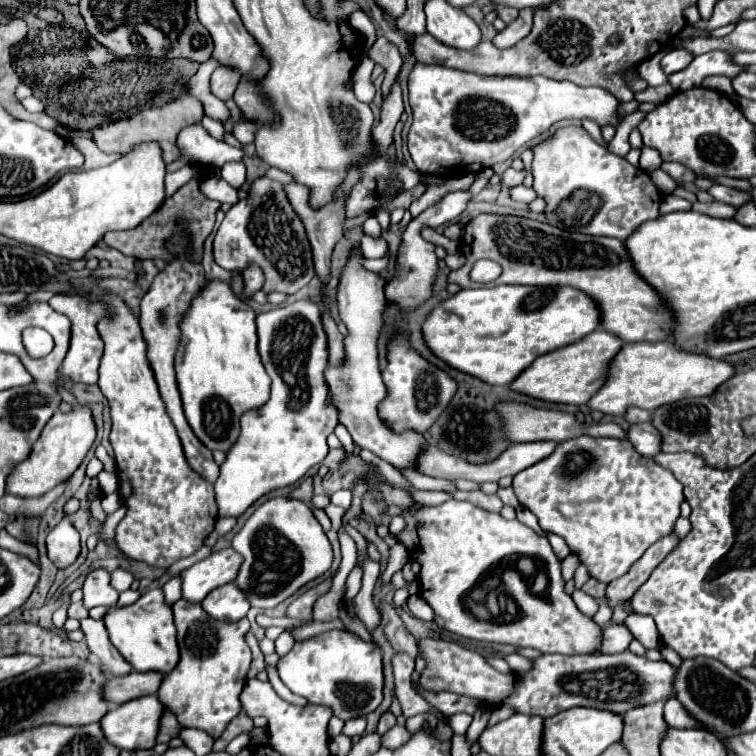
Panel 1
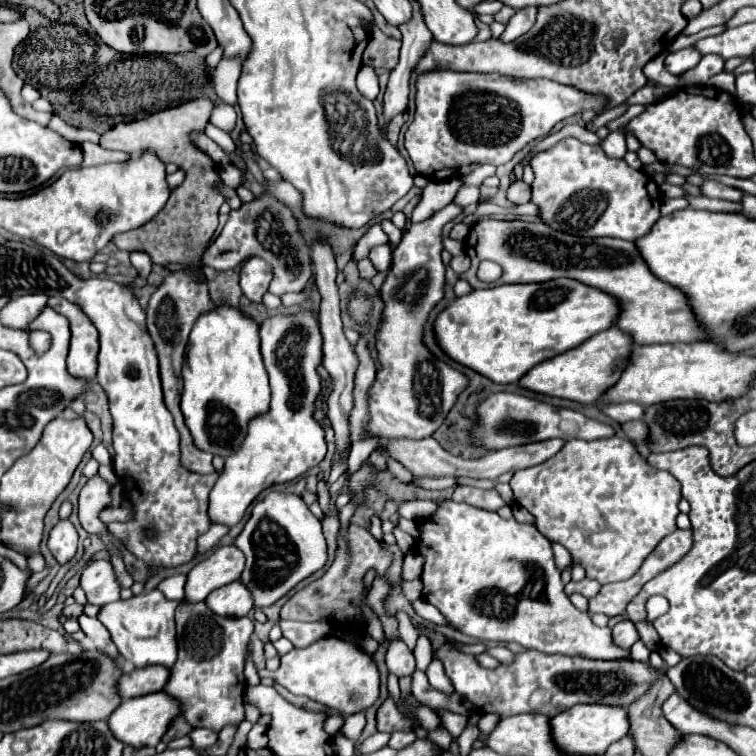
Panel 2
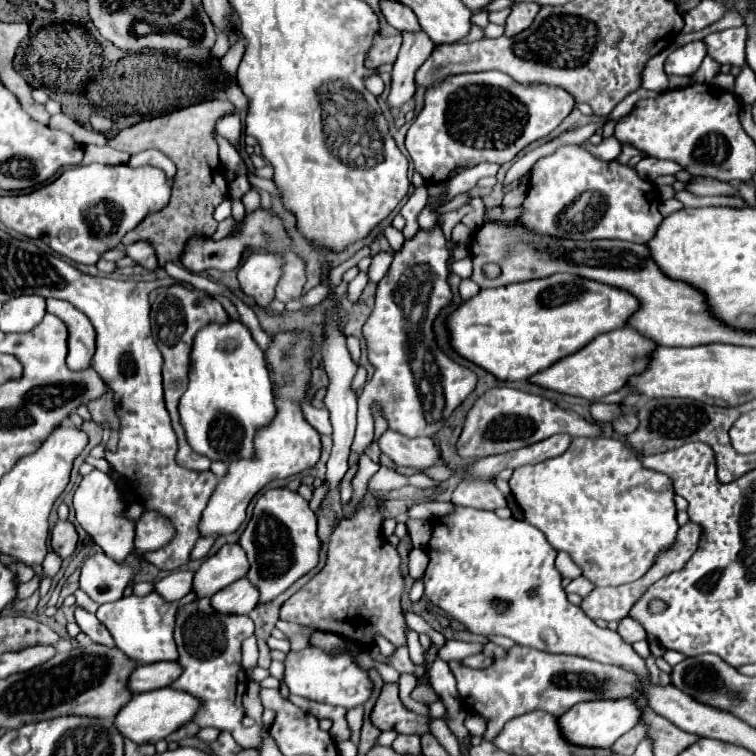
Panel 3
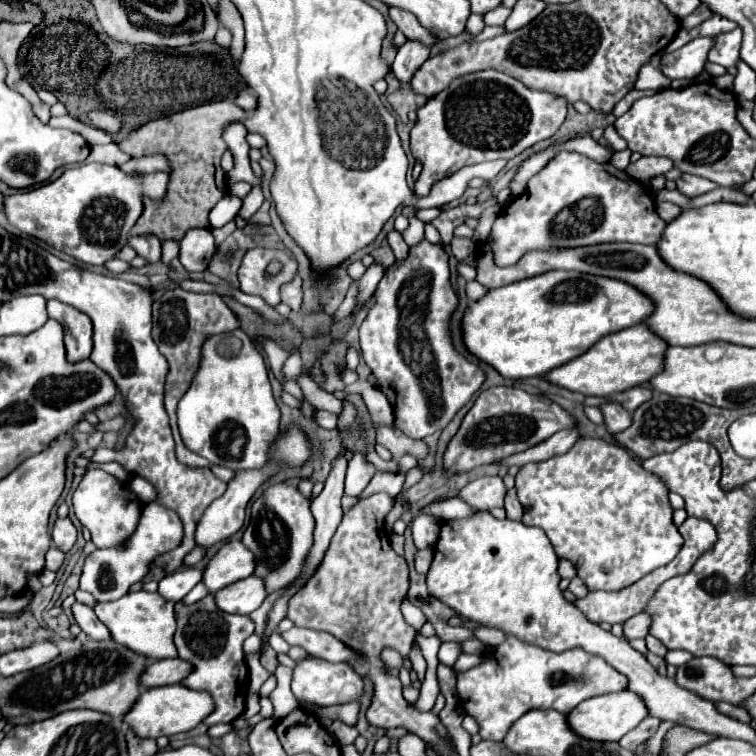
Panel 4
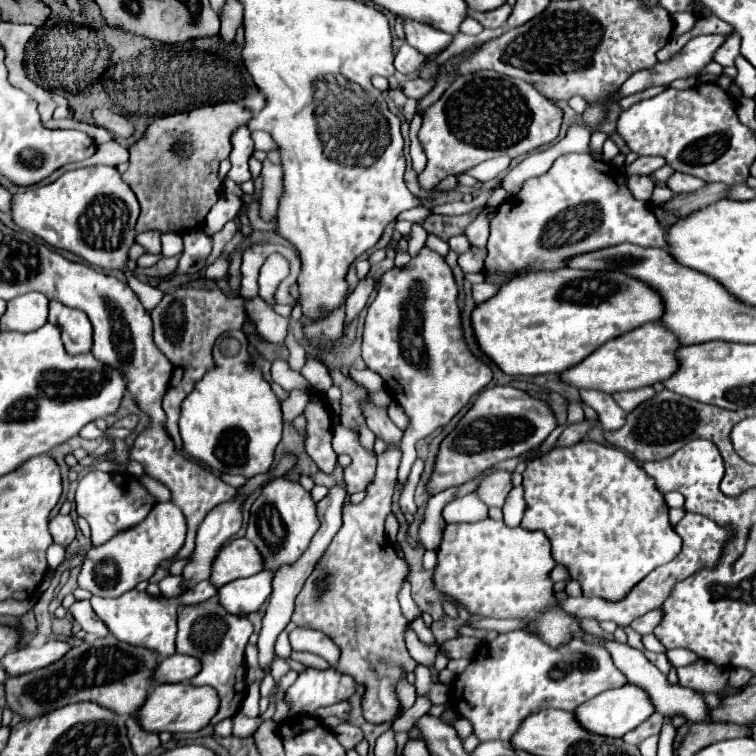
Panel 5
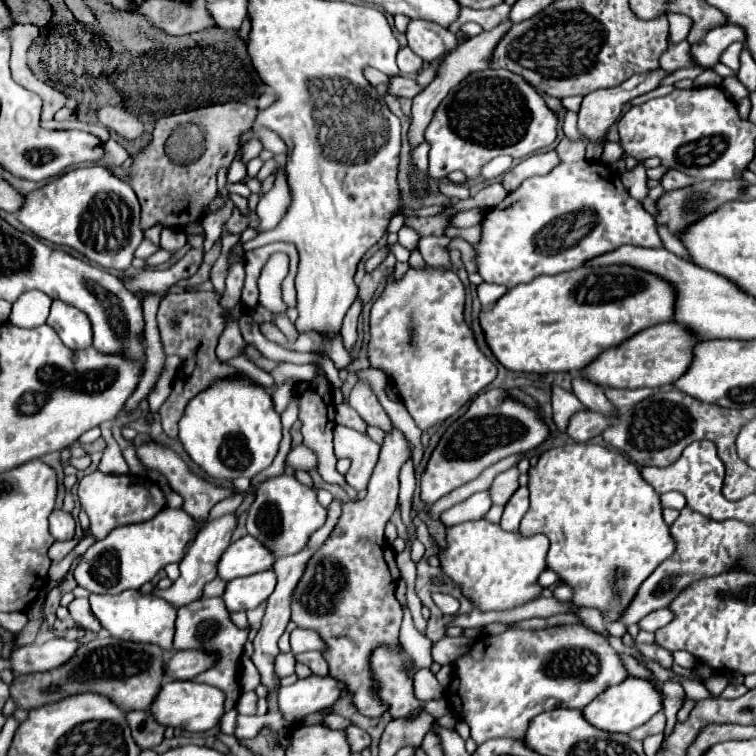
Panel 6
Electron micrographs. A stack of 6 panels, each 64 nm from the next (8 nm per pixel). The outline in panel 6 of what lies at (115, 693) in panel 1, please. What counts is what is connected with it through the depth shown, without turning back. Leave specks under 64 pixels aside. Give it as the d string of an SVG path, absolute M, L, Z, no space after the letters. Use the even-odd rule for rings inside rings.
M176 652L168 662L166 662L166 676L170 678L178 678L178 680L192 680L194 676L198 676L200 672L208 670L214 664L212 656L208 656L206 652Z

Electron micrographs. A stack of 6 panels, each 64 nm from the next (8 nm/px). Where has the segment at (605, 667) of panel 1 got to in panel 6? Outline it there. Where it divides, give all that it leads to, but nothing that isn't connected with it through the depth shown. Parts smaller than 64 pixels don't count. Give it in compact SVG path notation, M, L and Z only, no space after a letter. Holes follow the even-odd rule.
M554 626L546 630L516 630L510 628L502 634L486 634L476 640L470 652L456 660L454 678L446 690L450 708L458 718L462 718L470 730L476 744L482 744L492 738L522 738L528 722L544 710L554 708L584 708L600 692L610 686L620 684L628 672L622 672L616 650L598 634L584 626Z

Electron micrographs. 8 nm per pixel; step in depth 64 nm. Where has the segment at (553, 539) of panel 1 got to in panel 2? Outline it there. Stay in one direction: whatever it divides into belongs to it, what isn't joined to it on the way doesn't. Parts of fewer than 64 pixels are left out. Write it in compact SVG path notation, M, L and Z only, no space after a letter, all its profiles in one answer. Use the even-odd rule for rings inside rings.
M552 542L552 548L554 548L554 558L556 558L556 566L560 570L564 570L568 564L572 564L572 558L570 558L570 552L562 546L562 544L556 544Z

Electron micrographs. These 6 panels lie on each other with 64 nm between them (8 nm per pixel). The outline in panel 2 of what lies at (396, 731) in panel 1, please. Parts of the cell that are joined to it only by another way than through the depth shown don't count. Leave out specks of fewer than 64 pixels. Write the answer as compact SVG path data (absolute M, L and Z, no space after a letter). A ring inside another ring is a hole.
M392 732L388 746L390 748L404 748L404 746L412 744L412 740L416 740L414 732Z

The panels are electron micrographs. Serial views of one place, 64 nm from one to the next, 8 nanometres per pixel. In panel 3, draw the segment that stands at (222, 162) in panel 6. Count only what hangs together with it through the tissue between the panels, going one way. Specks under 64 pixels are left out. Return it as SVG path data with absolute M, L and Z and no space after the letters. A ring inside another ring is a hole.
M212 98L204 100L200 104L192 104L188 108L152 118L152 120L142 120L130 128L120 130L114 138L108 138L108 146L128 152L128 154L138 154L148 148L156 148L162 154L166 154L178 168L174 184L172 184L172 198L166 208L160 212L154 212L146 216L144 222L138 224L132 232L124 234L122 244L130 246L134 242L146 240L154 246L156 256L158 256L158 266L164 266L166 262L180 262L182 254L186 250L186 244L194 236L204 236L210 238L218 222L214 220L214 210L220 202L228 198L228 184L224 180L224 168L218 158L218 144L214 142L214 124L220 116L234 112L232 104L224 98Z

